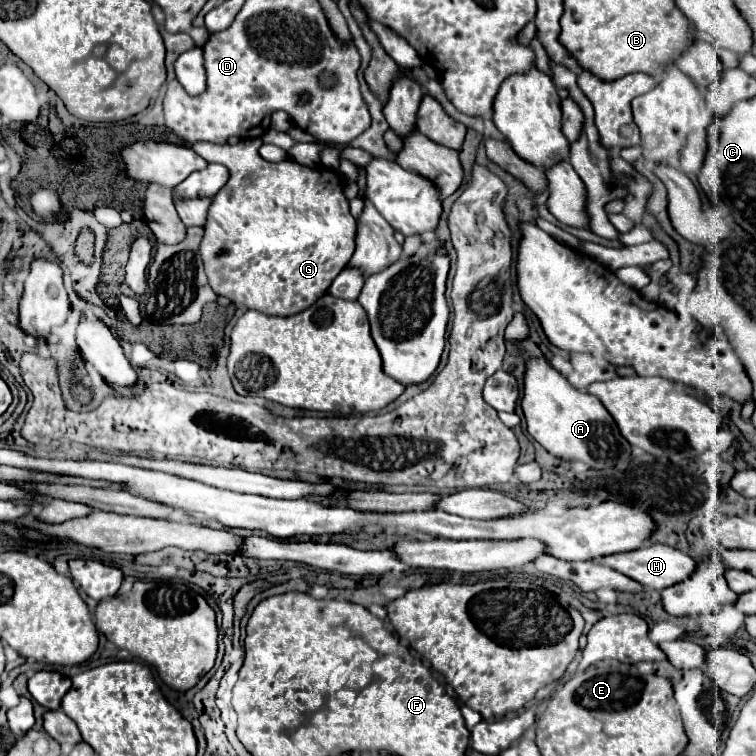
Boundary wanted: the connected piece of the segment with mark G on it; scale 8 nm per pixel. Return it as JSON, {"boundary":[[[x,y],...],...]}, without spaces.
{"boundary":[[[261,138],[239,140],[235,146],[213,142],[193,144],[193,150],[207,162],[219,162],[231,172],[229,182],[213,198],[199,252],[203,256],[209,284],[219,296],[269,316],[293,316],[307,310],[319,296],[323,296],[335,274],[349,264],[355,252],[357,220],[349,212],[343,182],[335,170],[323,166],[307,168],[291,158],[283,162],[267,162],[259,156],[261,144]]]}

